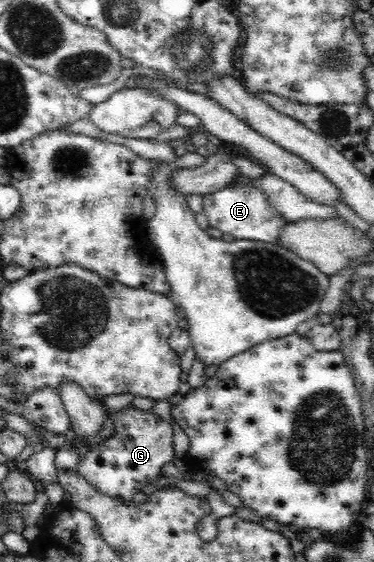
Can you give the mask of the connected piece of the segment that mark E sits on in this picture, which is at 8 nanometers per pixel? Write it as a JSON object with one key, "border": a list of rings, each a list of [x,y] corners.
{"border":[[[229,185],[213,194],[204,195],[202,203],[209,225],[221,230],[223,234],[231,234],[234,240],[275,243],[280,229],[287,224],[267,204],[260,190],[248,186]]]}

